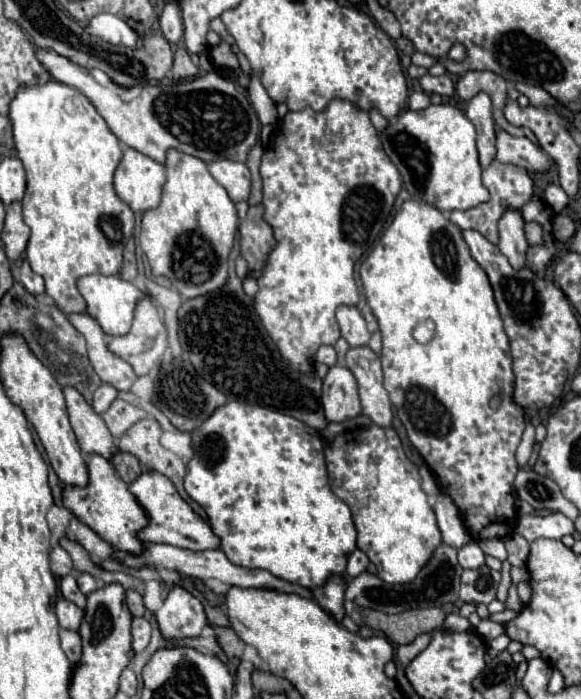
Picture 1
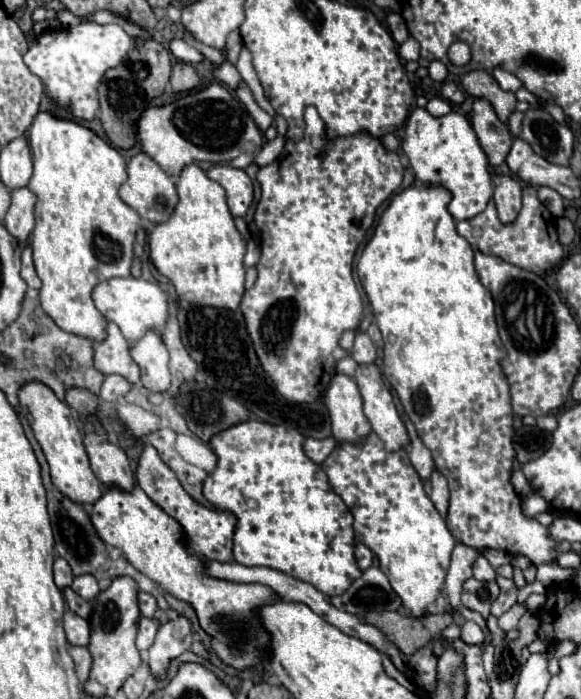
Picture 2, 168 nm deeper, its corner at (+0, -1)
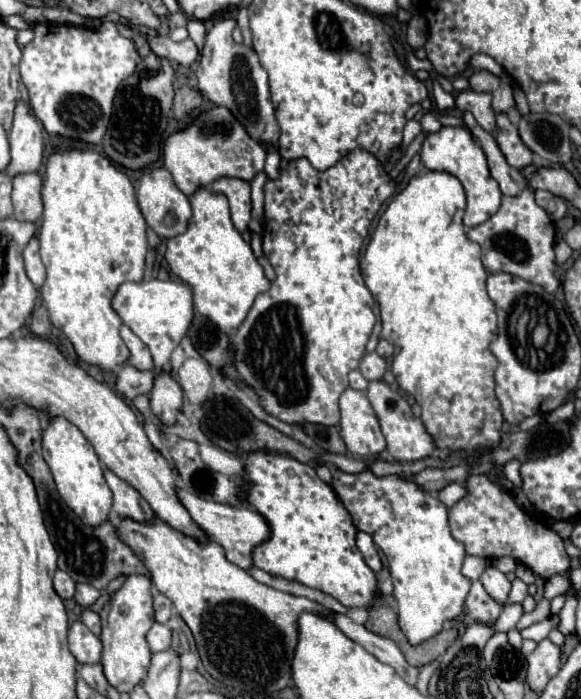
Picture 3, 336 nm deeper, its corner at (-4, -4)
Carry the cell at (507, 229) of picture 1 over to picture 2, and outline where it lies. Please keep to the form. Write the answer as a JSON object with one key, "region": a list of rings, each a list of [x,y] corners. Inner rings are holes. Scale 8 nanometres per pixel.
{"region":[[[494,175],[494,203],[502,223],[514,223],[522,209],[522,189],[518,181]]]}

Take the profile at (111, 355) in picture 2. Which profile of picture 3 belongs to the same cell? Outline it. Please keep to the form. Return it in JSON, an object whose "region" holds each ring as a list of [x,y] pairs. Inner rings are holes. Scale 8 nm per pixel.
{"region":[[[122,326],[120,334],[122,334],[124,344],[130,350],[128,364],[130,366],[136,366],[138,370],[152,370],[154,368],[154,362],[152,362],[152,354],[150,354],[148,346],[144,346],[144,342],[128,326]]]}

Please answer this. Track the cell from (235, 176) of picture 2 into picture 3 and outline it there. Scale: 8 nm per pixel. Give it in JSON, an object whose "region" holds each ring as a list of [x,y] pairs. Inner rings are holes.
{"region":[[[220,178],[210,184],[210,190],[216,194],[224,194],[228,198],[230,214],[232,214],[232,222],[234,222],[236,230],[238,232],[248,230],[250,212],[252,212],[250,184],[244,180],[238,180],[238,178]]]}

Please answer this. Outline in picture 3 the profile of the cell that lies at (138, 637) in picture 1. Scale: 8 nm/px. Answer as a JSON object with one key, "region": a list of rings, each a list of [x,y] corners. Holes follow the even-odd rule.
{"region":[[[154,622],[150,632],[148,632],[148,644],[150,644],[152,652],[168,650],[172,646],[172,630],[166,624]]]}

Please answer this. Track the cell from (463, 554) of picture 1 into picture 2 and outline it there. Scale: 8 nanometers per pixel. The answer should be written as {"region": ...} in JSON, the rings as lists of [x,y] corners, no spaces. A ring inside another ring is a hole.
{"region":[[[478,555],[478,559],[474,561],[472,571],[474,571],[474,577],[476,577],[478,581],[492,581],[492,579],[496,577],[496,571],[494,571],[492,565],[488,563],[488,559],[484,559],[484,555]]]}

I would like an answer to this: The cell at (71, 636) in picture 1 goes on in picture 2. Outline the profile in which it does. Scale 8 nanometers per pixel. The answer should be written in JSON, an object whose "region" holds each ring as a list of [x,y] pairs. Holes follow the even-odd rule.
{"region":[[[70,647],[68,651],[70,651],[70,657],[76,663],[76,675],[78,675],[80,683],[84,683],[88,679],[90,667],[92,667],[92,657],[90,657],[86,647]]]}

